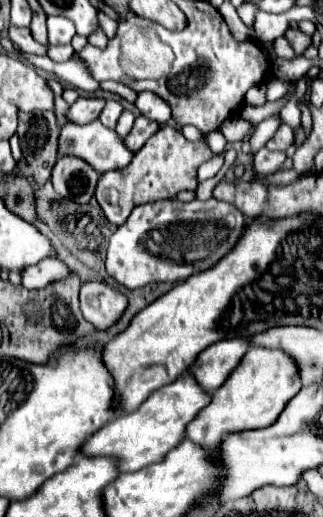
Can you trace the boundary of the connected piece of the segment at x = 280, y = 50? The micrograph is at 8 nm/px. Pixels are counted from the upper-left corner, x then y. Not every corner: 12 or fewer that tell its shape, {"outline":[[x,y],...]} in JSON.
{"outline":[[284,36],[272,42],[276,56],[294,58],[290,48]]}

